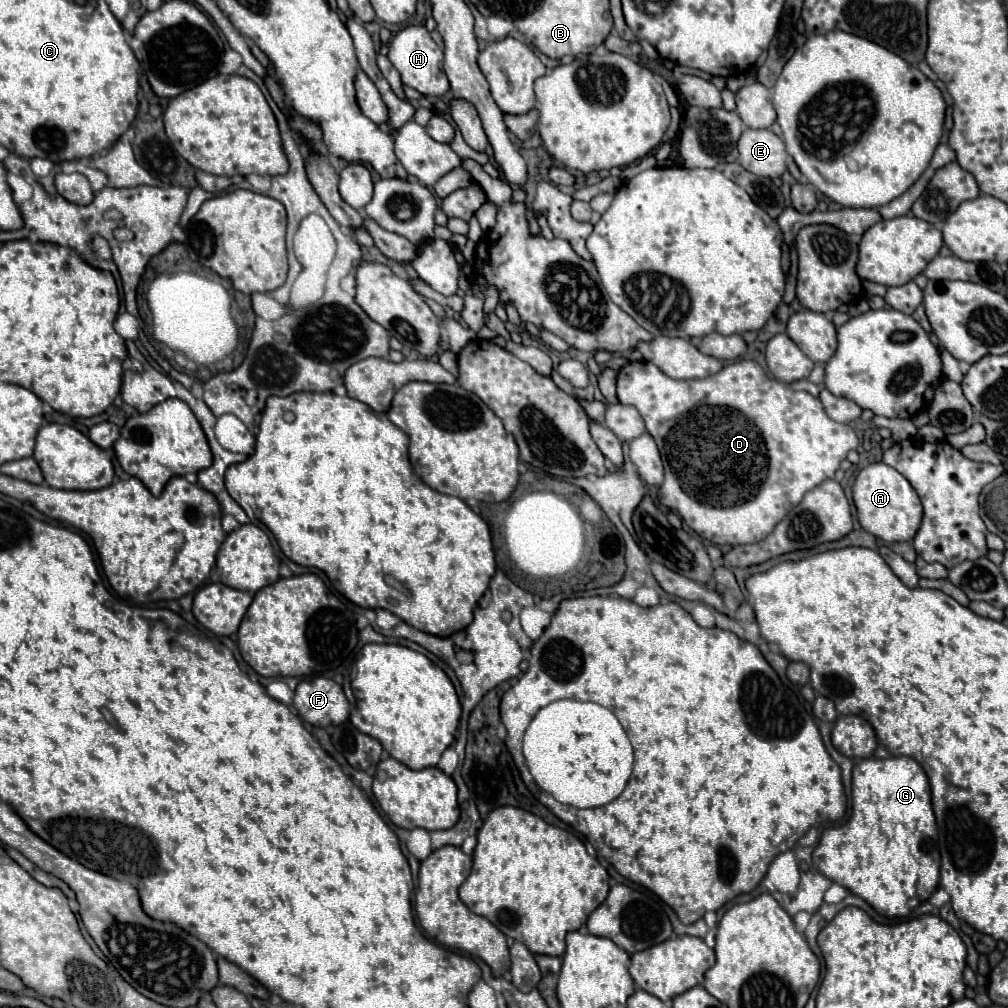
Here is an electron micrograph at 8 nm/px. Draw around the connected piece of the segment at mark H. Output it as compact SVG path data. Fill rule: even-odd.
M414 25L414 27L406 27L400 33L396 33L390 41L390 53L388 59L392 61L392 65L398 69L398 73L402 75L402 83L420 91L426 97L440 97L450 89L450 83L446 79L446 73L442 69L442 59L444 59L444 51L434 43L434 39L430 37L426 27Z

